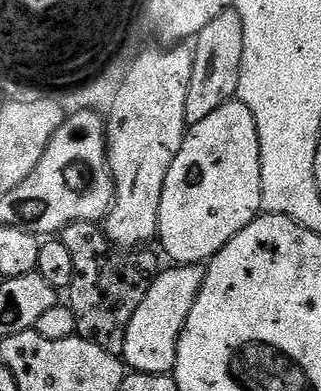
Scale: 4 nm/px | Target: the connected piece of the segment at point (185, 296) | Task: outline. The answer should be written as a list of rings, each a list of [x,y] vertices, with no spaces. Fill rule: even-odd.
[[[186,263],[168,265],[163,271],[164,268],[153,278],[146,297],[142,297],[142,305],[138,305],[126,329],[122,359],[133,372],[141,375],[175,372],[180,334],[186,325],[186,317],[190,317],[190,309],[194,309],[194,301],[198,301],[205,268],[198,263]]]

